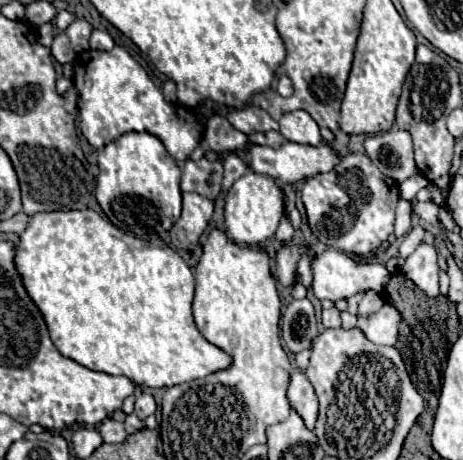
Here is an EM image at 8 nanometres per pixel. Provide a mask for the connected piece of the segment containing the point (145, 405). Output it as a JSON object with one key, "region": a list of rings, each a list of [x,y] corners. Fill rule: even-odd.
{"region":[[[138,393],[136,395],[136,409],[134,413],[144,421],[148,415],[152,415],[156,411],[156,401],[150,393]]]}

